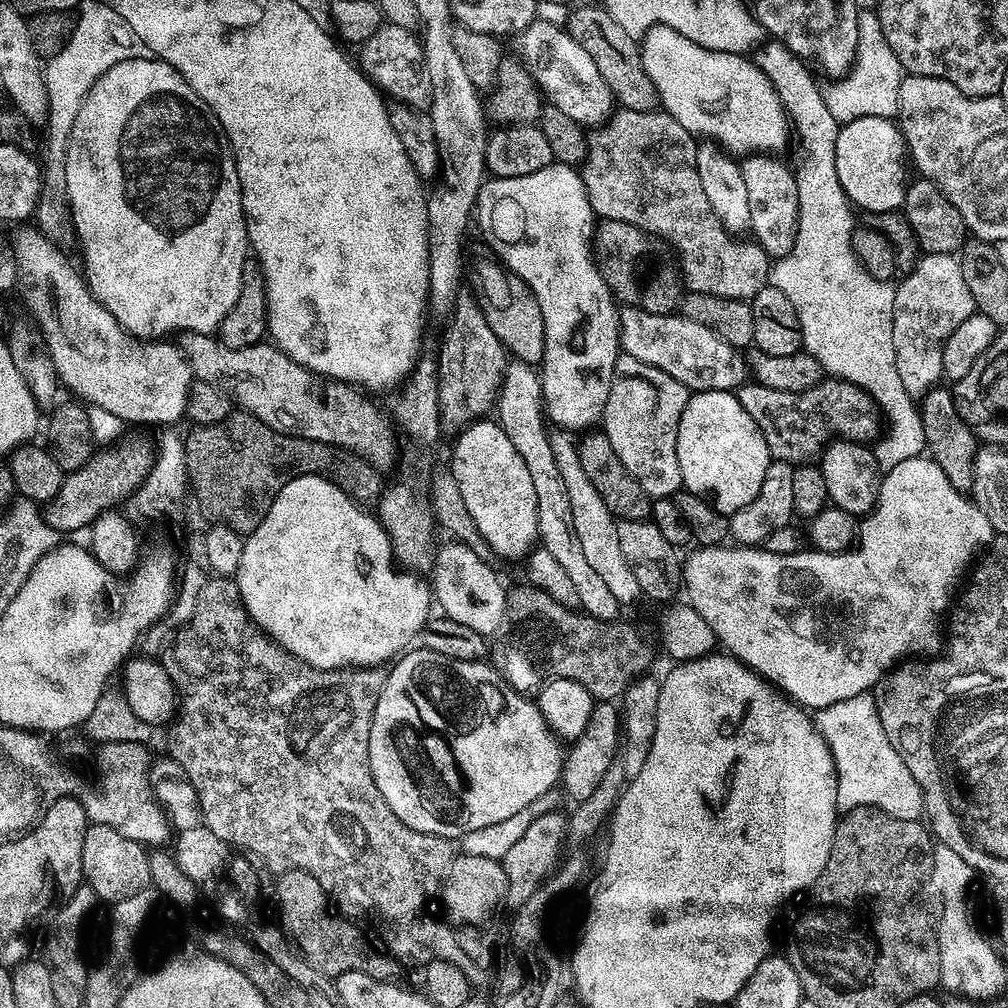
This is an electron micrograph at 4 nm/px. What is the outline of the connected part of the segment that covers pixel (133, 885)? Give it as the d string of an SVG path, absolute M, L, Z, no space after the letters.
M89 823L82 838L82 870L84 880L101 901L115 902L140 895L141 890L152 884L149 853L145 845L120 834L118 829L104 824Z

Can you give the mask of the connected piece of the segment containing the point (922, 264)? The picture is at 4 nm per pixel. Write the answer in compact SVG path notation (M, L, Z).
M933 252L921 255L915 270L903 279L901 284L895 285L892 315L898 378L902 378L902 386L906 386L908 396L923 398L941 383L944 374L942 346L946 346L946 338L950 338L950 334L954 334L954 330L958 330L958 326L977 309L955 255Z

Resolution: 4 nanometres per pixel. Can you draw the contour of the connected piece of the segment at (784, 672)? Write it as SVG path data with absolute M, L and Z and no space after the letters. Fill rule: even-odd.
M921 454L906 462L898 462L898 466L887 469L883 473L879 501L876 507L863 517L858 528L858 543L854 550L846 552L805 550L794 554L776 554L767 552L760 546L731 546L732 548L696 546L691 549L693 552L689 556L685 555L682 560L682 588L685 593L688 591L687 603L691 604L694 610L698 610L702 618L706 618L706 626L710 626L717 641L721 645L725 644L728 647L725 649L731 655L748 665L753 671L759 672L765 679L771 680L778 688L785 690L805 709L819 710L834 702L842 702L842 698L854 698L854 694L875 689L885 672L892 671L897 662L913 654L920 654L916 652L926 651L935 642L936 627L939 624L941 627L942 617L949 611L950 601L953 599L952 583L955 582L956 576L963 577L977 553L992 543L994 529L992 523L988 521L988 515L984 513L979 503L971 504L968 499L965 493L950 486L950 478L942 474L942 466L938 466L927 455Z

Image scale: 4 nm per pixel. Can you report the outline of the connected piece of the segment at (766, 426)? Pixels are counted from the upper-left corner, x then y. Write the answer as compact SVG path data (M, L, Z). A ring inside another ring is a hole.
M822 378L810 386L810 390L801 392L774 390L770 386L745 382L735 389L735 394L738 402L742 402L742 410L746 410L758 430L762 430L769 457L793 466L819 461L825 448L835 440L868 444L882 432L880 405L867 389L850 380Z

